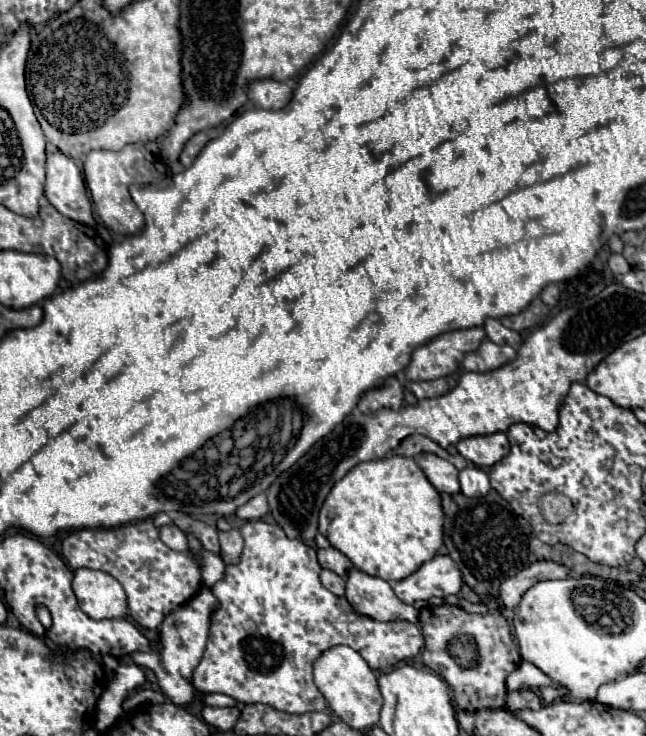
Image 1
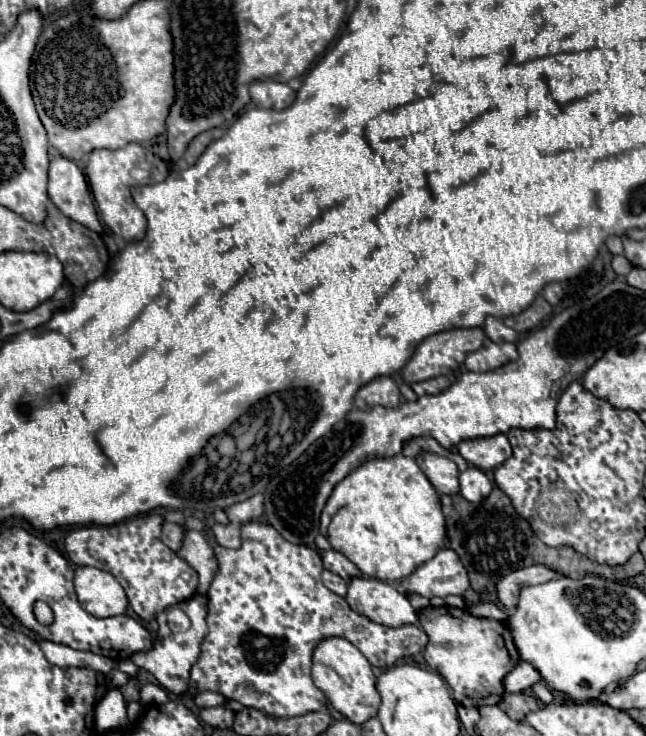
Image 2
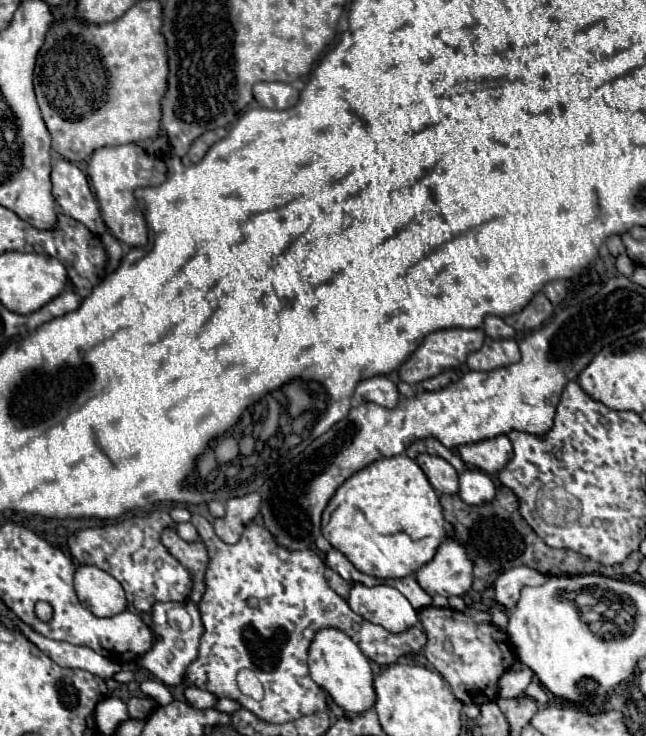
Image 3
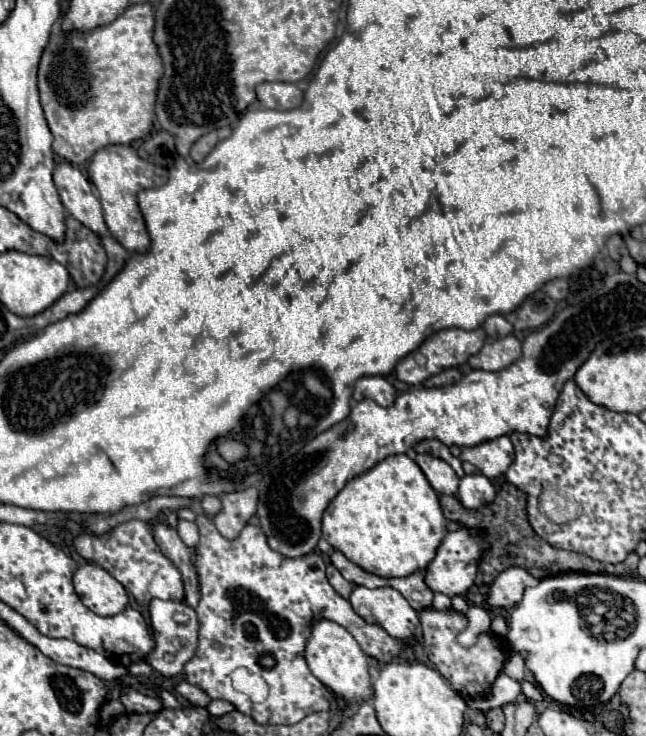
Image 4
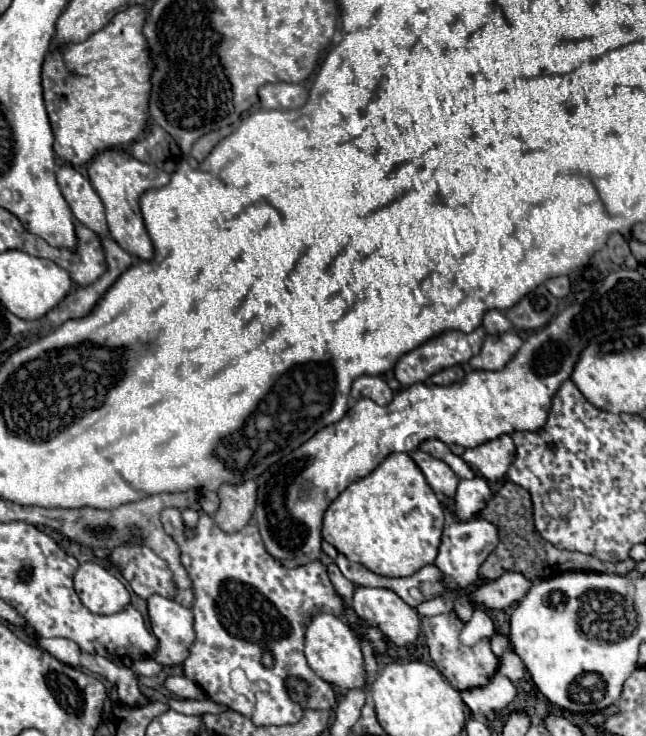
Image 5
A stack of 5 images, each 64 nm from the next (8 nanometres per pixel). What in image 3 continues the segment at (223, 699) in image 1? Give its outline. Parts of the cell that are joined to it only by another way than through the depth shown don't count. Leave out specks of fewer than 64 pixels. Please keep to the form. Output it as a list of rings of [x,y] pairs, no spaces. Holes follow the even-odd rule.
[[[186,686],[184,688],[184,696],[194,708],[212,708],[216,704],[216,696],[214,694],[210,694],[206,690],[200,690],[196,686]]]

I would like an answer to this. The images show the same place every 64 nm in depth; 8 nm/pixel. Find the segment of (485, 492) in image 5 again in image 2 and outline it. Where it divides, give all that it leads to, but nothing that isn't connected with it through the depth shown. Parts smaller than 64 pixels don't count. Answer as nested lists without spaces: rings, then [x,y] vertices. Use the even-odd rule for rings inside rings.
[[[470,466],[460,474],[460,494],[468,502],[482,502],[482,498],[486,498],[490,490],[492,490],[492,482],[480,468]]]

